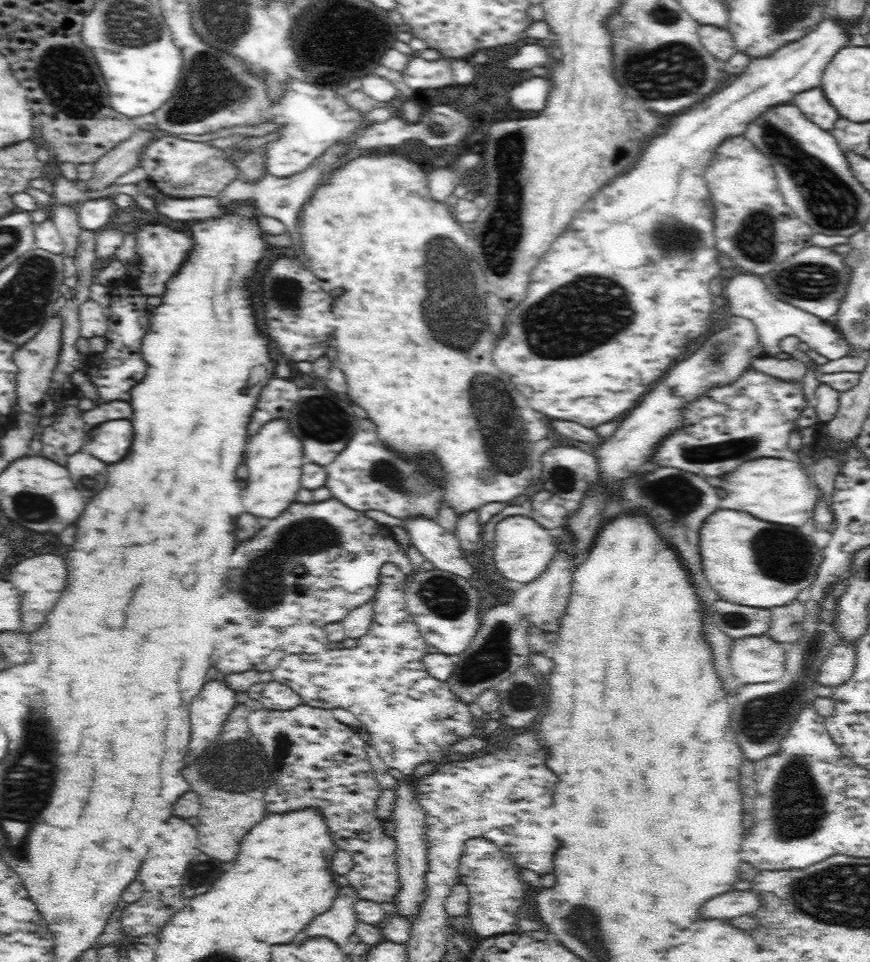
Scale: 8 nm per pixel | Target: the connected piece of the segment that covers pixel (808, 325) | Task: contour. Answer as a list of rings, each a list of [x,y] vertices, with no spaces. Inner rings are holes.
[[[734,274],[724,282],[724,297],[728,300],[728,312],[733,315],[743,316],[750,319],[758,330],[759,342],[764,346],[767,356],[781,356],[779,342],[787,336],[797,336],[802,343],[810,347],[809,350],[822,354],[828,360],[837,360],[850,354],[850,345],[847,340],[832,323],[832,320],[825,321],[809,312],[778,298],[774,298],[768,290],[768,286],[752,274]]]

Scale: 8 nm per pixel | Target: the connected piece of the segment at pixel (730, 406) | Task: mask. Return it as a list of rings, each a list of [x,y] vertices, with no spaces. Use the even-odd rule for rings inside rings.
[[[746,372],[730,386],[696,398],[684,409],[686,426],[668,437],[650,460],[660,467],[678,467],[696,474],[718,476],[754,458],[790,458],[788,439],[797,428],[796,418],[807,407],[802,382],[788,384],[777,378]]]

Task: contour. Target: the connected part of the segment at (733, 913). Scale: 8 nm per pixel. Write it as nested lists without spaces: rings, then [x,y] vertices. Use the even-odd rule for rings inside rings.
[[[724,892],[714,898],[708,898],[698,908],[698,918],[702,920],[729,920],[731,918],[748,915],[758,906],[758,898],[752,892]]]

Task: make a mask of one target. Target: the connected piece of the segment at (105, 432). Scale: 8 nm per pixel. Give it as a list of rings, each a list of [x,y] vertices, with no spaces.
[[[110,420],[88,432],[88,454],[112,464],[128,454],[132,440],[134,430],[128,420]]]

